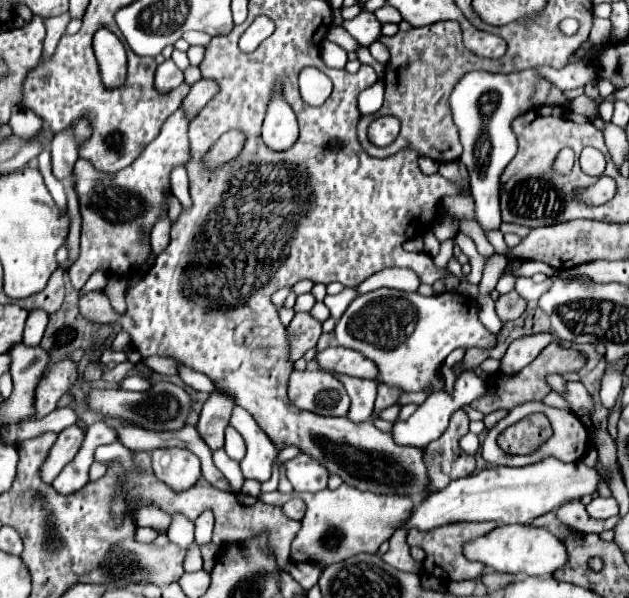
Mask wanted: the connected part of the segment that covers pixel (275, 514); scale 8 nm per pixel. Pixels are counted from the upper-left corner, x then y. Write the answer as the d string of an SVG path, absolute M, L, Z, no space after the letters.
M127 473L127 477L131 477L131 481L135 481L143 493L147 493L147 497L151 497L151 501L155 501L163 511L167 511L169 515L173 513L183 513L187 515L191 521L197 519L197 515L205 509L213 509L214 528L213 537L215 537L215 545L225 545L231 541L245 541L261 531L269 531L269 543L271 549L279 561L279 567L285 567L289 563L289 553L291 553L291 541L295 539L295 535L301 529L299 521L291 521L283 515L281 507L273 507L273 505L265 505L263 501L259 501L257 497L249 497L245 493L229 493L229 491L221 491L215 489L213 485L209 485L207 481L199 481L199 485L175 493L173 489L169 489L167 485L163 485L161 481L157 481L155 477L135 477L131 473Z

